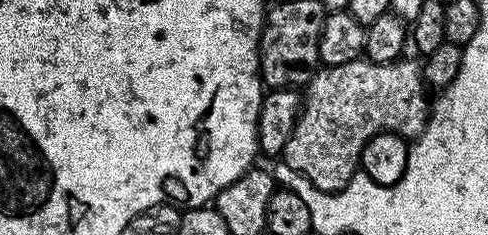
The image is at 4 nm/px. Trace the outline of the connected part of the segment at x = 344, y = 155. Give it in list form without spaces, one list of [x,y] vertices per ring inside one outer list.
[[[360,57],[345,65],[320,66],[306,84],[303,109],[283,150],[282,162],[317,189],[339,191],[360,170],[363,146],[372,137],[384,133],[414,137],[423,132],[429,114],[427,95],[422,66],[410,57],[392,63],[374,63]]]

